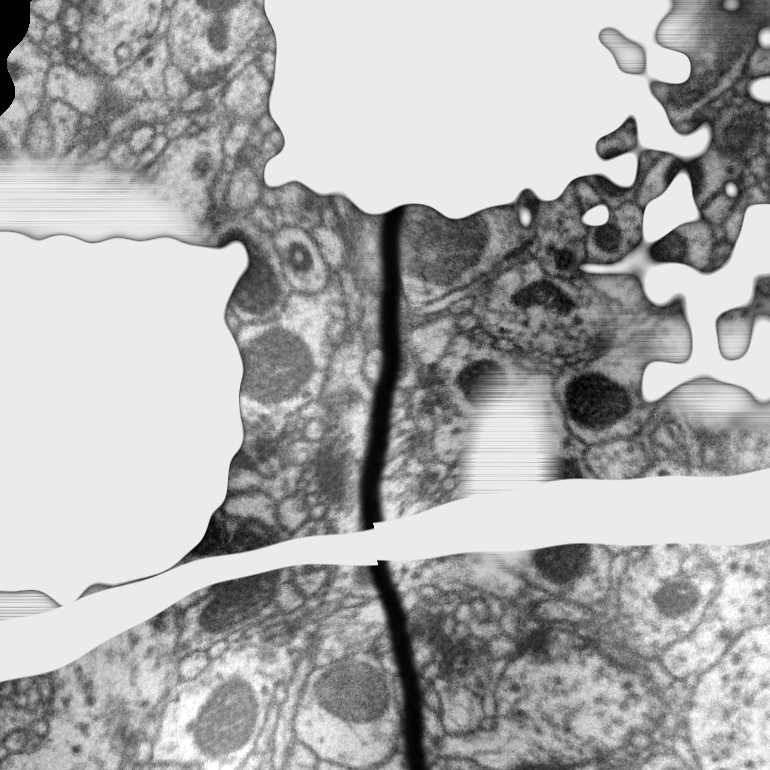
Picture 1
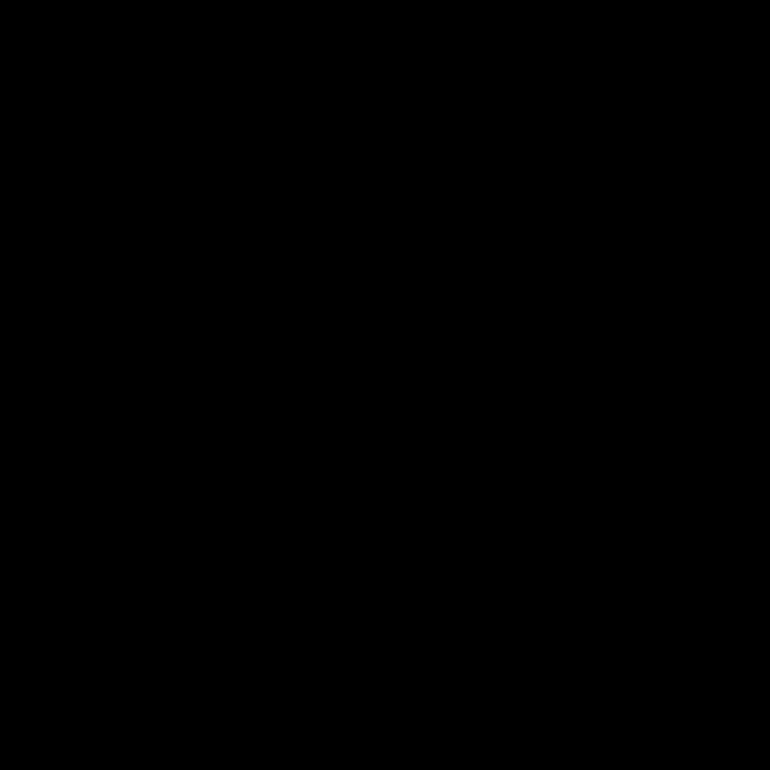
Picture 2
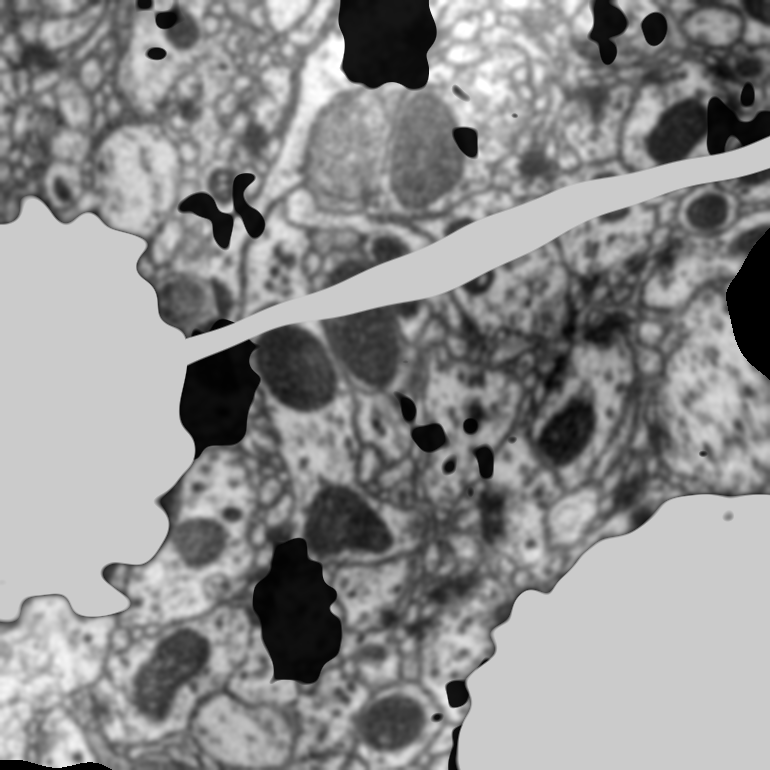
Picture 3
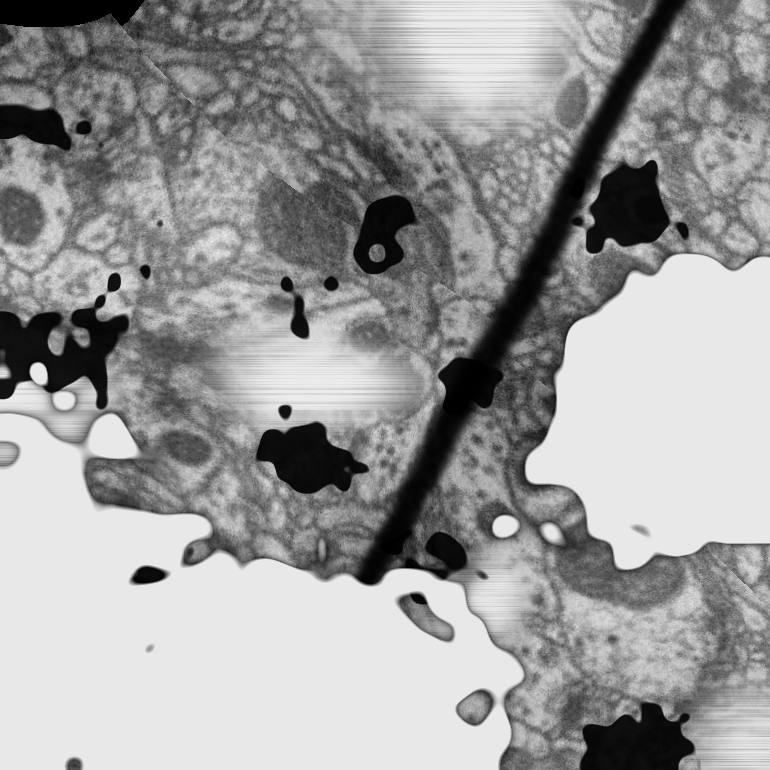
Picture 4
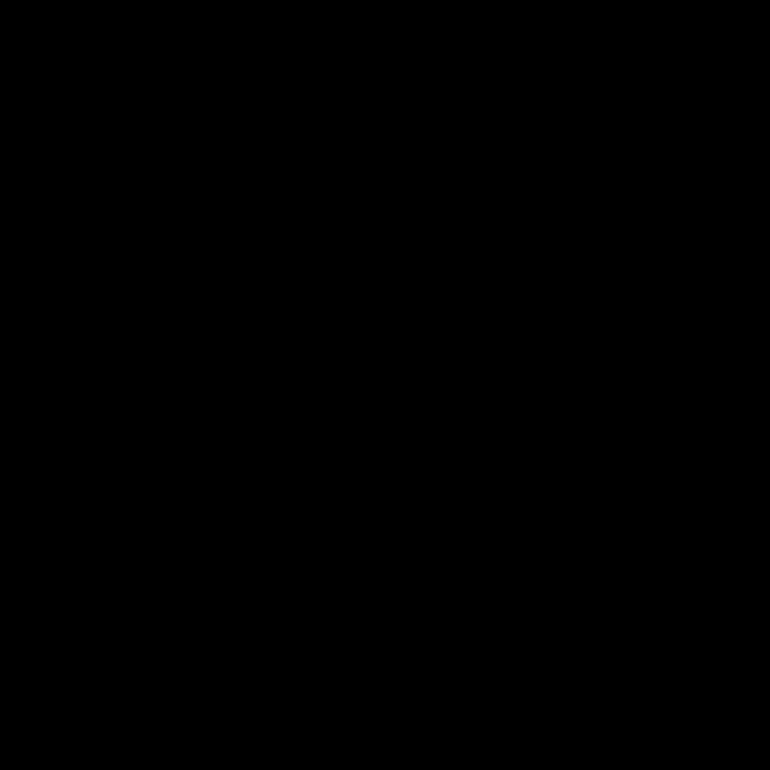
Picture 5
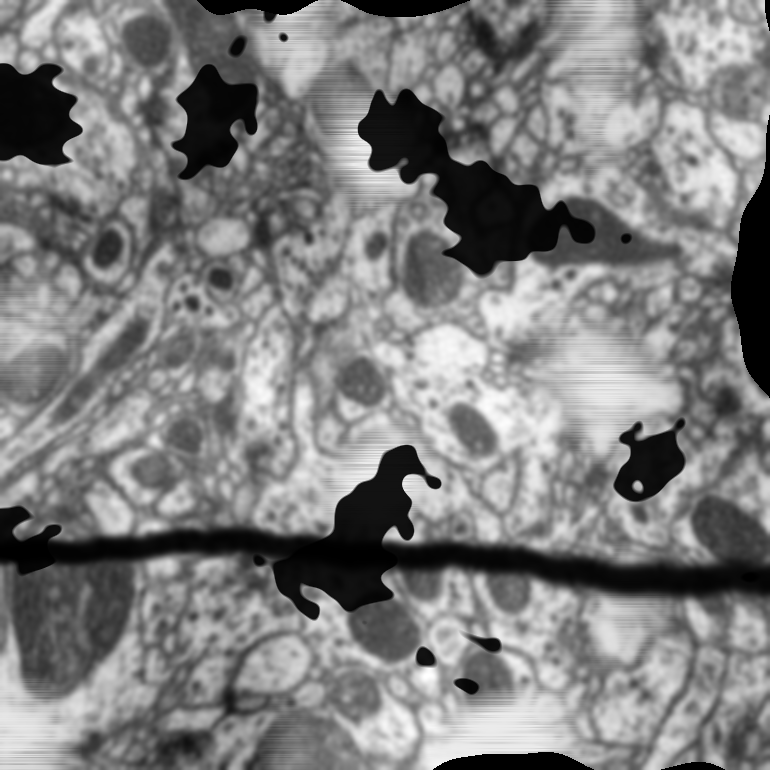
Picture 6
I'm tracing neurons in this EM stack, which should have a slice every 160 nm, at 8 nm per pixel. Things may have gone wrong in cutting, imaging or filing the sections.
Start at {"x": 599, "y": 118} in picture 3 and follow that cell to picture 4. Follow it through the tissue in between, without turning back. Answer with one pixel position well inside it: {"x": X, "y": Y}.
{"x": 96, "y": 235}

